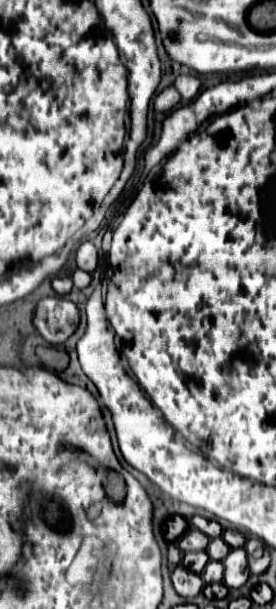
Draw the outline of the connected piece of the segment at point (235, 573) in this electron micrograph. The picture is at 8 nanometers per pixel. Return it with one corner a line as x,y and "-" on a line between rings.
244,548
232,550
224,560
224,584
228,588
240,588
246,584
248,576
250,576
250,570
248,570

